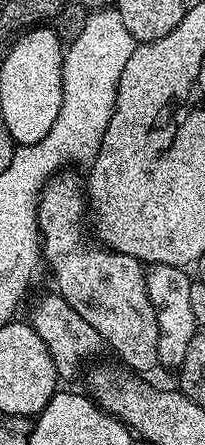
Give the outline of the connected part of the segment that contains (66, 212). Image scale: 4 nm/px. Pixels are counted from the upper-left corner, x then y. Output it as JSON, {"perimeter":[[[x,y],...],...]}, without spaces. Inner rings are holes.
{"perimeter":[[[57,175],[48,184],[44,186],[44,192],[40,195],[40,206],[38,207],[38,227],[42,238],[42,257],[45,262],[52,264],[52,273],[56,276],[55,292],[66,299],[66,303],[70,303],[70,307],[74,307],[74,311],[78,311],[78,315],[82,315],[82,319],[86,319],[86,323],[90,323],[90,327],[94,327],[94,331],[98,331],[103,344],[109,349],[112,348],[126,364],[129,365],[131,372],[136,375],[148,375],[152,368],[160,365],[160,356],[158,355],[158,339],[160,338],[160,328],[158,327],[158,319],[156,318],[156,308],[154,303],[150,303],[150,295],[146,291],[146,279],[144,278],[146,266],[144,262],[134,259],[130,255],[122,255],[115,253],[113,249],[105,249],[103,247],[95,247],[91,249],[88,245],[83,245],[84,241],[84,221],[86,225],[86,189],[83,184],[80,185],[72,177],[64,177],[65,175]]]}

